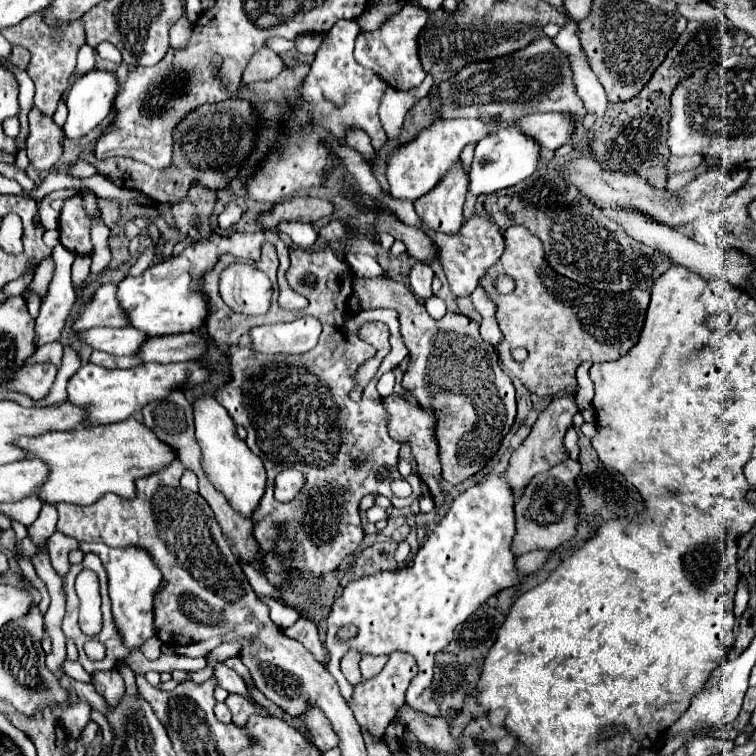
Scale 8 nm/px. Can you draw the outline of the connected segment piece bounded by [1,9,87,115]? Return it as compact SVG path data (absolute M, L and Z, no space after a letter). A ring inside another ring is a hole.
M45 9L33 13L31 17L27 17L25 21L3 29L1 35L11 43L11 45L21 45L25 49L29 49L31 53L31 63L29 63L29 77L35 83L35 107L43 113L43 115L53 115L57 109L57 101L59 95L63 95L69 87L69 75L75 69L75 61L77 61L77 51L81 45L85 45L85 27L83 21L67 21L65 25L59 25L57 29L53 29L43 15Z

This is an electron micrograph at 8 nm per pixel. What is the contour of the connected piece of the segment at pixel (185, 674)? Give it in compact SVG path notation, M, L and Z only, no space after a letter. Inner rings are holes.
M205 667L203 671L176 670L173 671L171 675L173 675L173 679L185 679L185 681L191 681L191 683L197 683L197 685L201 685L201 683L205 683L207 679L211 679L211 677L213 677L213 671L211 671L209 667Z

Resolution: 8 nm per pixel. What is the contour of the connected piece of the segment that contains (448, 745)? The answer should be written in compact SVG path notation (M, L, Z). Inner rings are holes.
M407 703L401 705L397 709L397 715L395 715L401 725L405 729L409 729L423 745L429 745L437 751L445 751L445 753L455 753L457 749L461 749L463 745L459 741L455 741L451 735L449 735L449 729L447 729L447 723L443 717L433 717L433 715L425 715L421 711L415 711L413 707L409 707Z

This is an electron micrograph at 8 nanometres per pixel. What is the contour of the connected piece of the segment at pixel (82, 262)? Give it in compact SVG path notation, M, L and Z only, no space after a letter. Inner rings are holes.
M75 257L73 263L73 285L75 285L75 293L77 297L81 297L81 287L83 281L89 277L89 267L91 267L91 257Z

